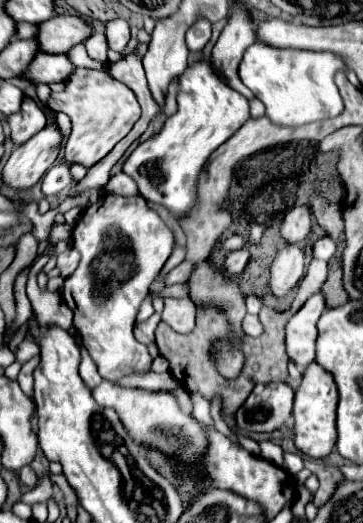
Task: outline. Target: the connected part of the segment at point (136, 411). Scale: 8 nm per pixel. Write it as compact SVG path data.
M103 380L95 390L93 390L93 398L99 406L111 406L121 422L125 424L125 428L129 430L131 438L141 444L141 446L151 446L155 444L155 448L161 448L167 456L171 452L171 456L175 454L181 460L187 460L191 464L197 464L199 454L205 450L207 440L203 430L207 430L205 426L201 426L193 416L185 416L179 406L177 400L171 394L165 392L149 392L149 390L131 390L131 388L121 388L113 382Z

